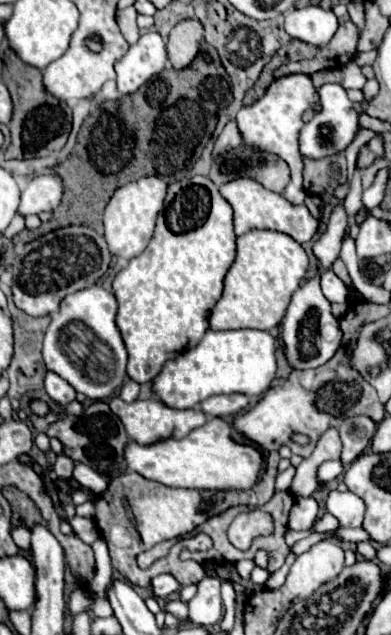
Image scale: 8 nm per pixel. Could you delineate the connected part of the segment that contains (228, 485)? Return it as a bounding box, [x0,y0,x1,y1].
[126,417,264,491]

